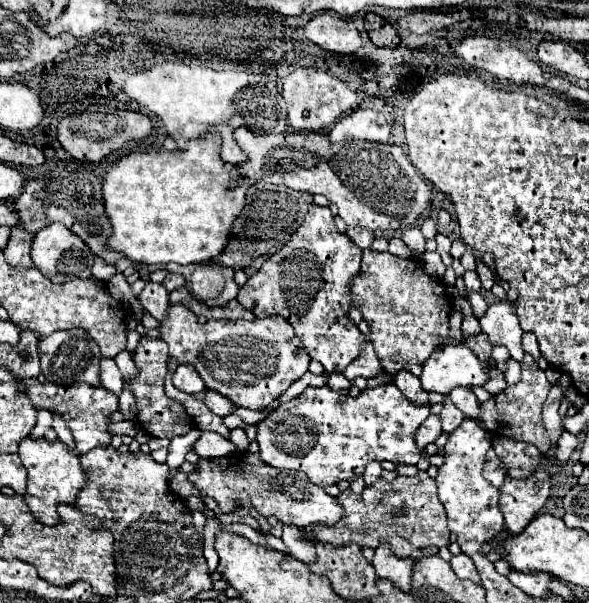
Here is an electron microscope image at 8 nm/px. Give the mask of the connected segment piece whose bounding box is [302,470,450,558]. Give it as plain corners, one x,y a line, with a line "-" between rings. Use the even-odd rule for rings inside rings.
420,470
416,476
396,476
392,482
378,478
376,484
366,486
362,494
354,494
350,488
342,490
338,496
342,502
344,516
334,526
314,524
304,528
306,540
312,544
332,544
332,546
348,546
356,542
360,548
378,548
380,544
390,546
390,550
400,558
412,556
414,550
426,546
448,546
450,530
446,526
446,512
438,498
438,488
434,478
428,472

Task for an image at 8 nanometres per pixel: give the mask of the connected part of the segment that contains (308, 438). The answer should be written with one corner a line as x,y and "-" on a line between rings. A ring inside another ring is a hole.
392,382
366,388
360,396
342,396
328,386
306,388
298,398
280,404
258,424
262,462
280,470
302,470
316,486
352,480
370,460
416,464
422,456
414,434
430,416
430,404
414,406

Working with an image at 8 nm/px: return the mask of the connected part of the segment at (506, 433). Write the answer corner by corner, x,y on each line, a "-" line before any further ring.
524,354
522,364
522,378
514,386
506,386
504,392
498,392
496,396
490,396
490,400
480,402
480,418
478,424
494,438
508,438
508,440
522,440
528,444
534,444
540,452
548,452
548,436
542,426
542,404
552,388
552,384
546,380
544,372
538,368
534,358
530,354

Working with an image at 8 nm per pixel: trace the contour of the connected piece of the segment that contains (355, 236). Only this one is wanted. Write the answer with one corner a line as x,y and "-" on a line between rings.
349,227
346,230
348,237
362,249
371,247
374,240
374,233
366,228
361,227

